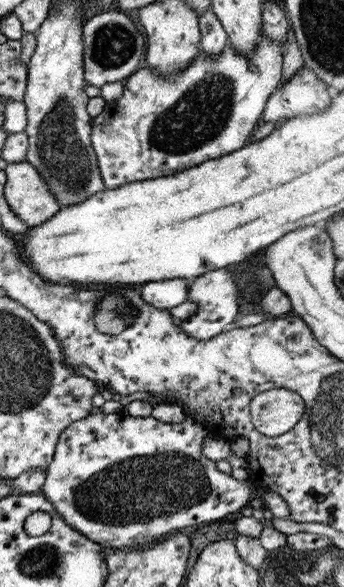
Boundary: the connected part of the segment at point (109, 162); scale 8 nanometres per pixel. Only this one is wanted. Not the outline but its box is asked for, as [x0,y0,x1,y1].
[91,33,283,189]

